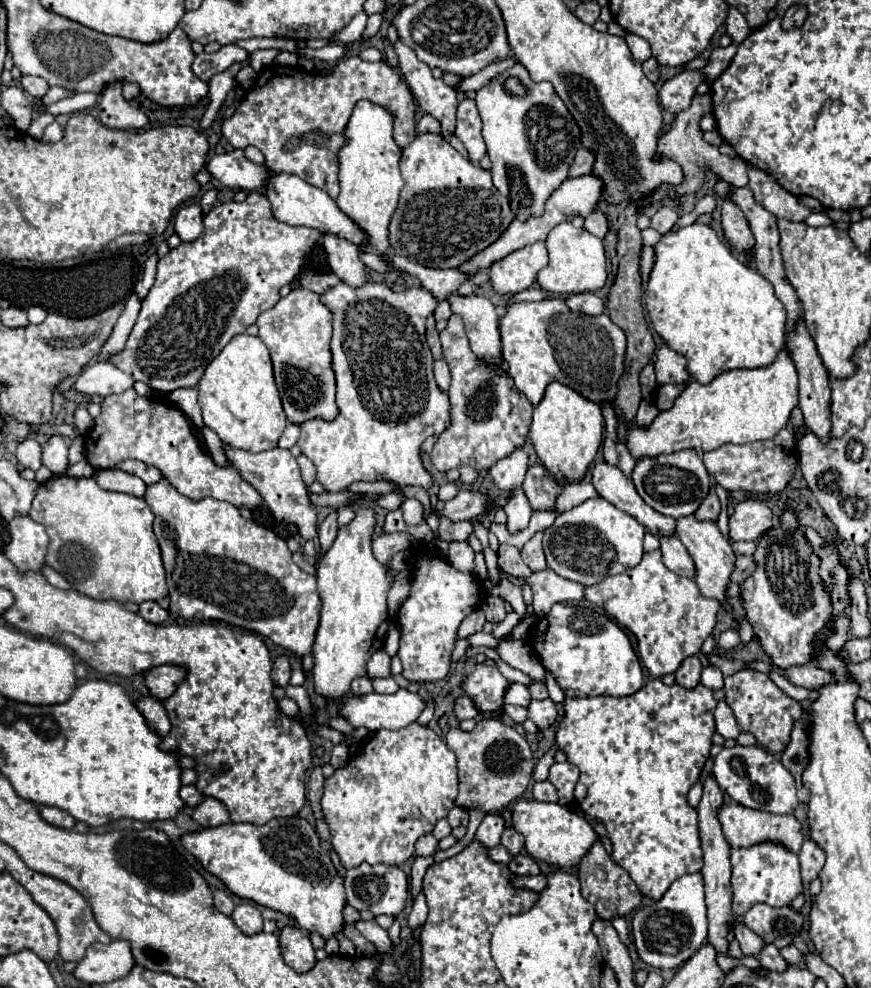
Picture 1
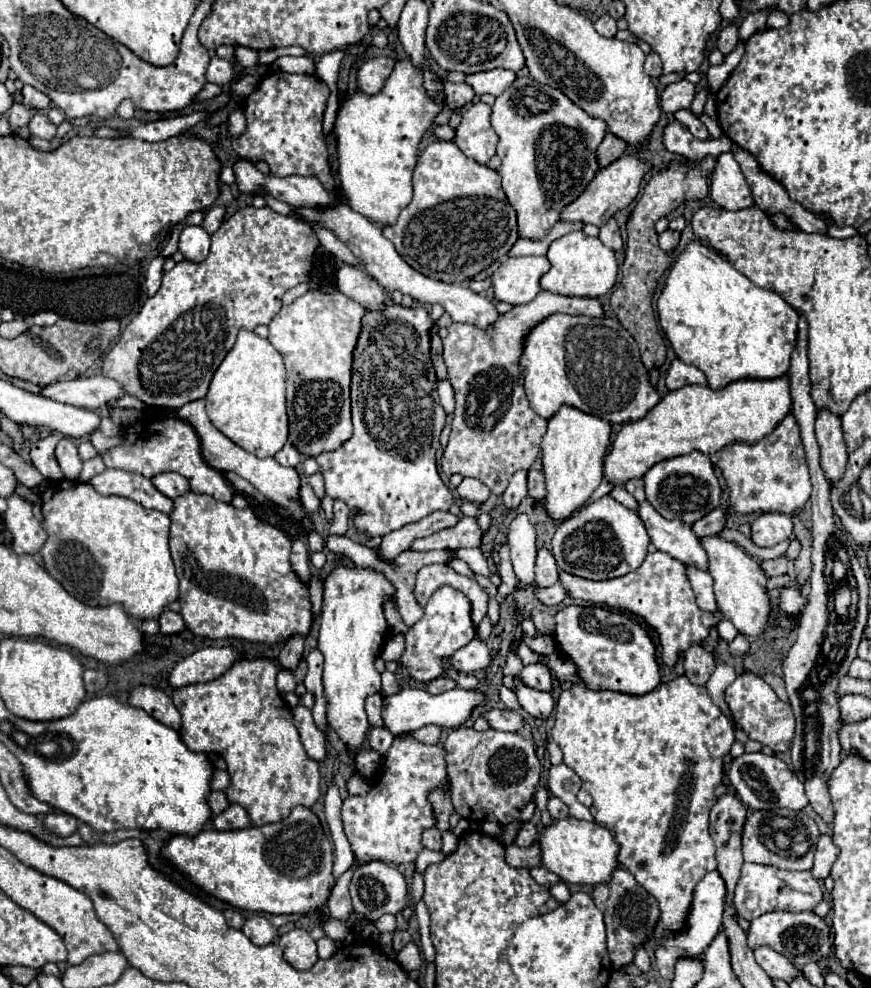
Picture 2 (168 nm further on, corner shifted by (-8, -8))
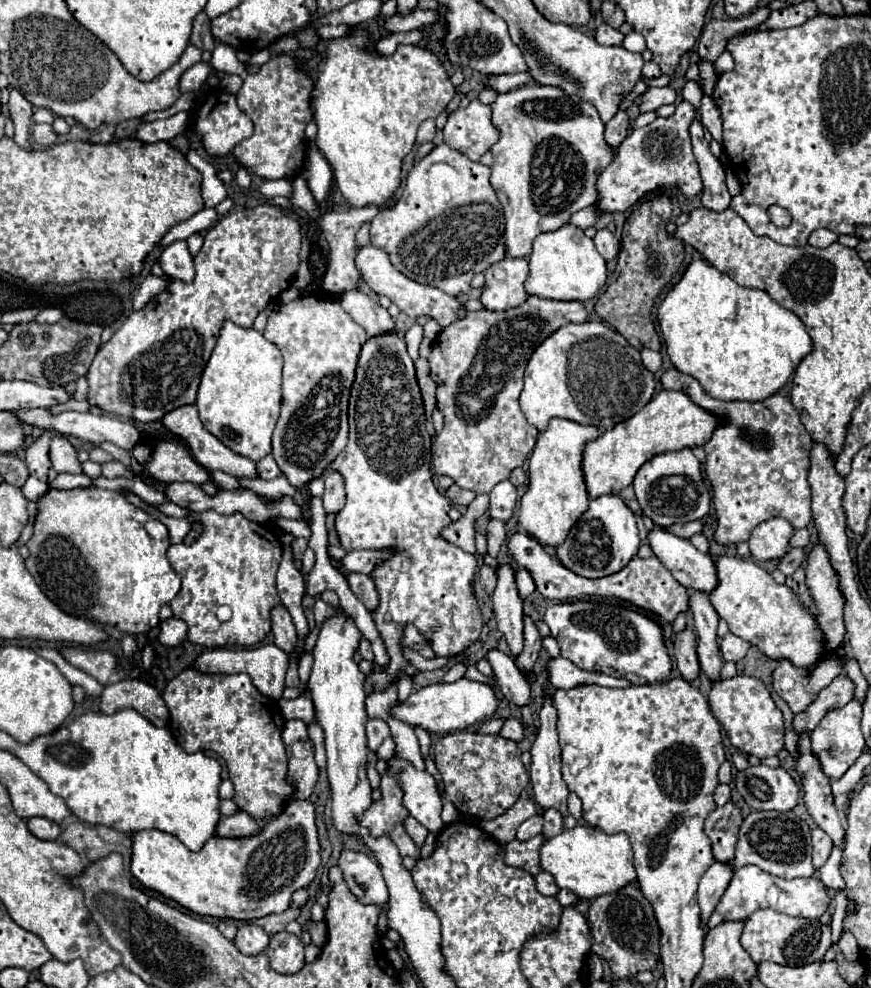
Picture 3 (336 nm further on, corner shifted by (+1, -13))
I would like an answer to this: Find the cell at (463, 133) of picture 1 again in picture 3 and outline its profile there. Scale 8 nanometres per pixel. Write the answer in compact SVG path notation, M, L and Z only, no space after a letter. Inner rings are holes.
M479 99L455 109L443 127L445 143L473 161L479 161L479 157L495 145L499 135L499 129L491 123L491 107Z

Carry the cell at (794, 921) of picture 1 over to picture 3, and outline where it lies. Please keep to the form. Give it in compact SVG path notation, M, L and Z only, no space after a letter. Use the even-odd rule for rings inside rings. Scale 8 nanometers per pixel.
M775 909L755 911L745 921L745 931L743 931L741 943L749 951L749 955L753 957L755 963L773 961L773 963L789 965L789 967L799 967L799 965L807 965L811 961L819 961L827 953L827 949L833 945L829 925L823 925L823 923L811 921L811 919L803 919L803 917L791 917L791 915L779 913Z

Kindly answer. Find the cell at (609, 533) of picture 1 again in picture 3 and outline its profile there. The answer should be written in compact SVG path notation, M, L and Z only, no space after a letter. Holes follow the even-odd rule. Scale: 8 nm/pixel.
M601 495L589 501L589 509L573 525L565 543L557 547L557 557L573 573L579 573L581 577L597 579L623 569L637 555L639 545L641 539L633 511L625 505L625 501L619 495Z

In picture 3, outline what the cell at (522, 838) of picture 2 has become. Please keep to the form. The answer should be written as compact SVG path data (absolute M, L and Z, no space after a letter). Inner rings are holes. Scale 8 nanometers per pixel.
M533 815L533 817L529 817L527 821L523 821L521 827L517 829L517 839L519 839L519 841L527 841L527 839L539 835L541 829L543 829L543 819L541 819L541 817L543 817L543 815Z

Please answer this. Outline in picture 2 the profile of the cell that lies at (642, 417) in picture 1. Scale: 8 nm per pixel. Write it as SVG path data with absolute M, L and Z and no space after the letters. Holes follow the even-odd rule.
M570 314L544 318L524 338L520 372L530 406L546 420L552 418L562 404L568 404L606 422L626 424L642 420L660 402L640 362L638 344L620 322L612 318Z

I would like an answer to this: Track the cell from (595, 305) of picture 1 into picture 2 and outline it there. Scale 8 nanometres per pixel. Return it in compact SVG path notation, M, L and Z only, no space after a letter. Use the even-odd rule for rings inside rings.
M540 292L532 302L514 306L508 314L500 314L494 328L490 328L488 332L480 332L480 328L472 324L452 324L448 328L448 336L444 338L444 362L448 368L448 380L452 382L456 392L456 410L450 422L452 434L442 454L442 472L446 476L452 476L458 472L462 476L478 478L492 490L492 494L498 496L506 490L508 480L514 472L528 470L530 464L536 460L540 452L540 438L546 432L546 420L540 418L530 408L530 402L522 388L522 378L518 378L520 376L518 358L520 358L522 342L524 342L524 332L528 332L532 324L538 324L540 320L544 320L544 316L550 316L556 312L582 314L592 318L604 316L604 310L598 298L570 298L570 296L560 296L552 292Z

